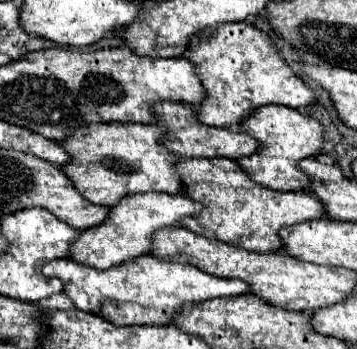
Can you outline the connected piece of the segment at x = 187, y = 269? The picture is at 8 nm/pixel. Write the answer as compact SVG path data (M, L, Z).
M141 256L125 264L97 270L87 264L63 258L43 266L45 276L57 276L65 282L67 296L83 312L97 314L115 326L165 326L185 304L201 304L223 296L249 294L249 284L235 278L219 278L199 270L193 264L167 262L157 256Z

